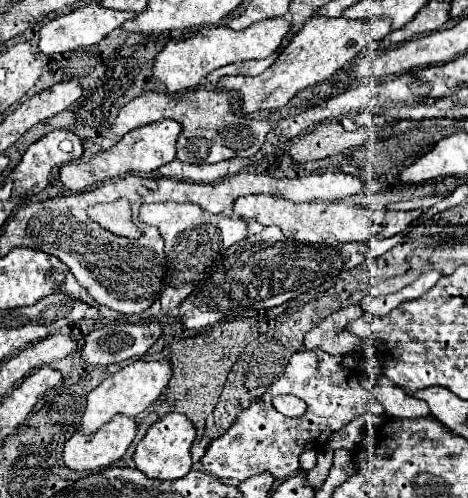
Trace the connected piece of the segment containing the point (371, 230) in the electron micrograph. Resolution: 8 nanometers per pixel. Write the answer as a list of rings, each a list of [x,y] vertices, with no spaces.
[[[243,196],[235,202],[233,212],[243,220],[257,220],[263,226],[279,226],[283,234],[297,242],[307,244],[345,244],[345,242],[367,242],[373,238],[391,238],[403,232],[413,220],[419,218],[419,210],[415,212],[381,212],[363,206],[347,206],[347,204],[323,204],[323,202],[307,202],[295,204],[277,196]]]

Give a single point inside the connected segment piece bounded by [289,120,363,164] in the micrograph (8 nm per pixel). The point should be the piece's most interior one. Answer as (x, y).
(329, 138)

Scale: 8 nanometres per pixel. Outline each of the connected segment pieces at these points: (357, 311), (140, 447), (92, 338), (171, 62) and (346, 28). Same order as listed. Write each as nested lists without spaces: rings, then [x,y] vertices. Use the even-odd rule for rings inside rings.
[[[347,306],[323,318],[305,334],[305,350],[323,350],[331,354],[355,352],[359,340],[345,332],[345,324],[361,316],[361,306]]]
[[[171,412],[163,418],[159,418],[143,436],[143,440],[137,444],[137,450],[133,454],[133,460],[137,468],[149,476],[149,478],[159,478],[159,480],[175,480],[183,478],[191,470],[191,454],[189,448],[195,440],[195,426],[191,420],[183,414]]]
[[[117,324],[93,330],[83,340],[81,358],[93,366],[107,366],[143,356],[159,338],[161,324]]]
[[[271,18],[257,24],[247,26],[245,30],[229,30],[227,26],[217,26],[199,30],[193,36],[187,36],[183,40],[171,40],[155,58],[153,64],[153,78],[165,84],[165,92],[175,94],[187,88],[199,86],[199,80],[205,78],[209,72],[213,72],[219,66],[227,66],[231,62],[243,62],[253,58],[267,58],[271,56],[283,36],[289,32],[289,20],[287,18]]]
[[[313,16],[291,38],[287,48],[279,54],[275,64],[271,64],[271,68],[267,68],[267,72],[259,74],[257,78],[227,76],[227,78],[221,78],[217,82],[217,86],[239,96],[241,114],[253,114],[259,110],[275,110],[275,108],[285,106],[299,90],[333,76],[365,46],[369,46],[371,42],[379,42],[389,32],[391,32],[391,24],[389,24],[389,20],[383,20],[383,18],[345,20],[345,18]]]

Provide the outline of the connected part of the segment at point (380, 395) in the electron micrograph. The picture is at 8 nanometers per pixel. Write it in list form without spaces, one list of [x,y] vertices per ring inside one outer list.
[[[379,376],[371,392],[383,404],[387,416],[419,418],[429,414],[429,408],[427,404],[423,404],[423,400],[415,400],[413,396],[407,396],[397,384],[391,384],[391,380],[387,380],[385,376]]]

